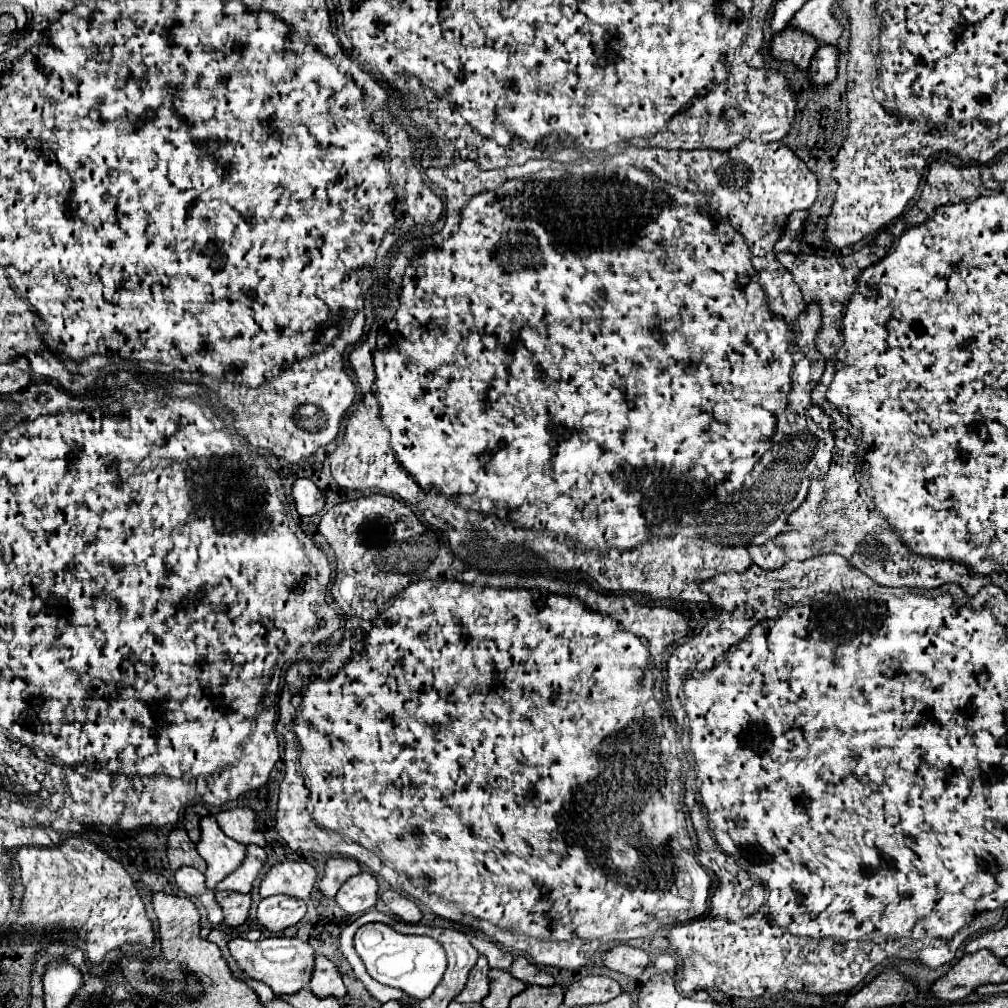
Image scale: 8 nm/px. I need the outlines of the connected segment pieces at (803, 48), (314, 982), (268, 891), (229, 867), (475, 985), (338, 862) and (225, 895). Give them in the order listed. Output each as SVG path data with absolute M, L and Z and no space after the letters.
M792 25L782 29L782 33L776 33L770 45L770 53L774 59L792 61L800 69L808 69L816 49L818 49L818 41L814 41L810 33L796 31Z
M316 957L314 973L310 979L310 991L316 997L338 997L338 999L342 999L346 995L346 987L342 983L342 977L330 959Z
M284 861L274 865L260 883L260 897L290 895L308 899L316 881L316 869L306 861Z
M206 815L200 821L202 837L196 843L198 853L206 861L206 887L214 889L222 877L232 873L246 857L246 845L232 841L224 835L224 831L218 827L214 815Z
M478 957L474 969L470 969L470 977L466 983L466 989L462 989L460 997L456 997L458 1003L472 1003L482 1001L488 995L488 961L486 957Z
M332 857L326 861L326 869L324 869L324 877L318 883L320 891L326 897L334 897L338 893L338 889L344 885L346 879L358 875L362 869L354 859L348 857Z
M218 891L216 901L224 911L224 923L230 927L238 927L246 921L250 911L250 895L248 893L234 893L234 891Z

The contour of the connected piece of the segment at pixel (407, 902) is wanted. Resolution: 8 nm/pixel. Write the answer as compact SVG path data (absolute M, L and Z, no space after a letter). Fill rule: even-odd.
M398 891L382 893L382 901L404 923L418 923L422 919L420 907L412 899L408 899L406 895L402 895Z

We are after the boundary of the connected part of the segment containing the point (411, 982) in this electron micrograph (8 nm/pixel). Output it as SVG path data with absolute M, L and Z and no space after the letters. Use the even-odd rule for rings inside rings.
M384 923L362 925L354 935L354 947L372 979L396 987L414 999L426 999L446 971L446 955L438 941L430 937L402 935Z

